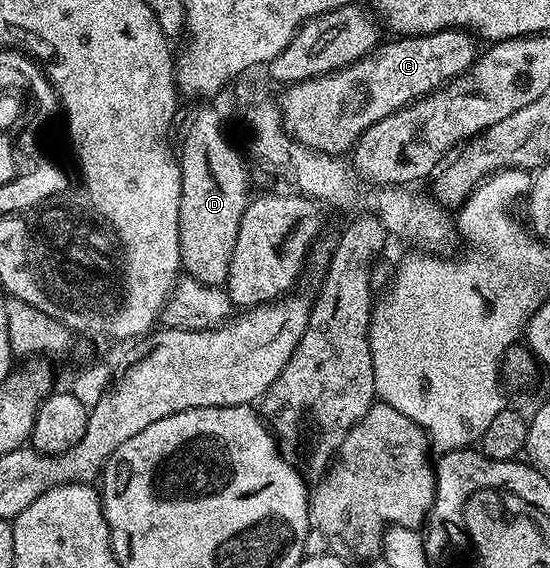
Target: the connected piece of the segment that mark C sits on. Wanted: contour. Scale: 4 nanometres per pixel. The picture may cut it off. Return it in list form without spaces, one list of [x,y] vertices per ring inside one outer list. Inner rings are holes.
[[[444,29],[431,35],[389,40],[393,41],[386,40],[369,56],[338,69],[336,73],[312,77],[298,85],[288,86],[281,99],[279,97],[279,106],[289,136],[300,145],[316,149],[318,153],[348,154],[361,140],[361,134],[365,129],[467,73],[479,53],[479,49],[473,46],[474,38],[464,29]]]

